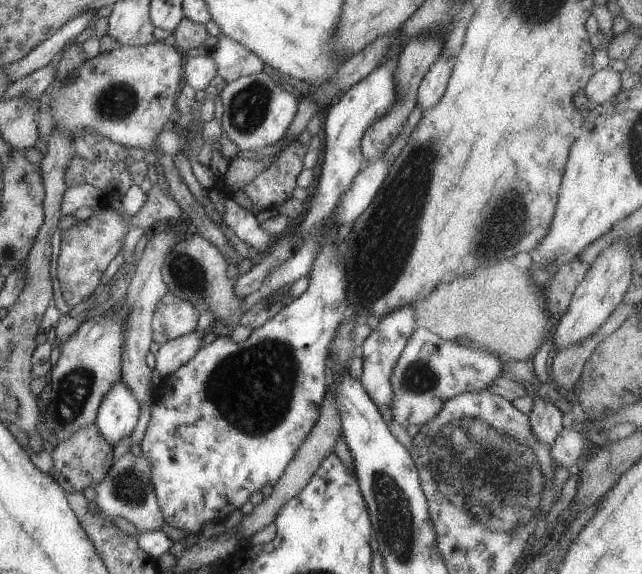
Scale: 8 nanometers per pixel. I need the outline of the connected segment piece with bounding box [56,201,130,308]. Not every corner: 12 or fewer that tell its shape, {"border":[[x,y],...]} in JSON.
{"border":[[104,201],[61,232],[56,274],[71,308],[99,288],[128,220]]}

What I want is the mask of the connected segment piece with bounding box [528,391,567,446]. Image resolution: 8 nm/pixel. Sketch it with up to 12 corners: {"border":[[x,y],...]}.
{"border":[[544,391],[532,397],[534,436],[551,446],[567,416]]}

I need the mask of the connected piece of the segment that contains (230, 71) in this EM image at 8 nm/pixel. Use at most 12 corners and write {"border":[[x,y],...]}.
{"border":[[224,34],[208,54],[227,83],[264,70],[255,52]]}

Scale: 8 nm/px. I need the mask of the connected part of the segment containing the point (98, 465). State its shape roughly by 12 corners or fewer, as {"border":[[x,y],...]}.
{"border":[[83,426],[54,446],[49,475],[67,492],[102,482],[114,445]]}

